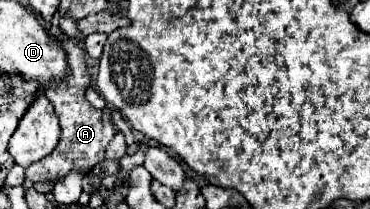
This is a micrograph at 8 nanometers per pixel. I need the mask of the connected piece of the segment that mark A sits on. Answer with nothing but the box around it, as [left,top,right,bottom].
[25,39,117,183]

